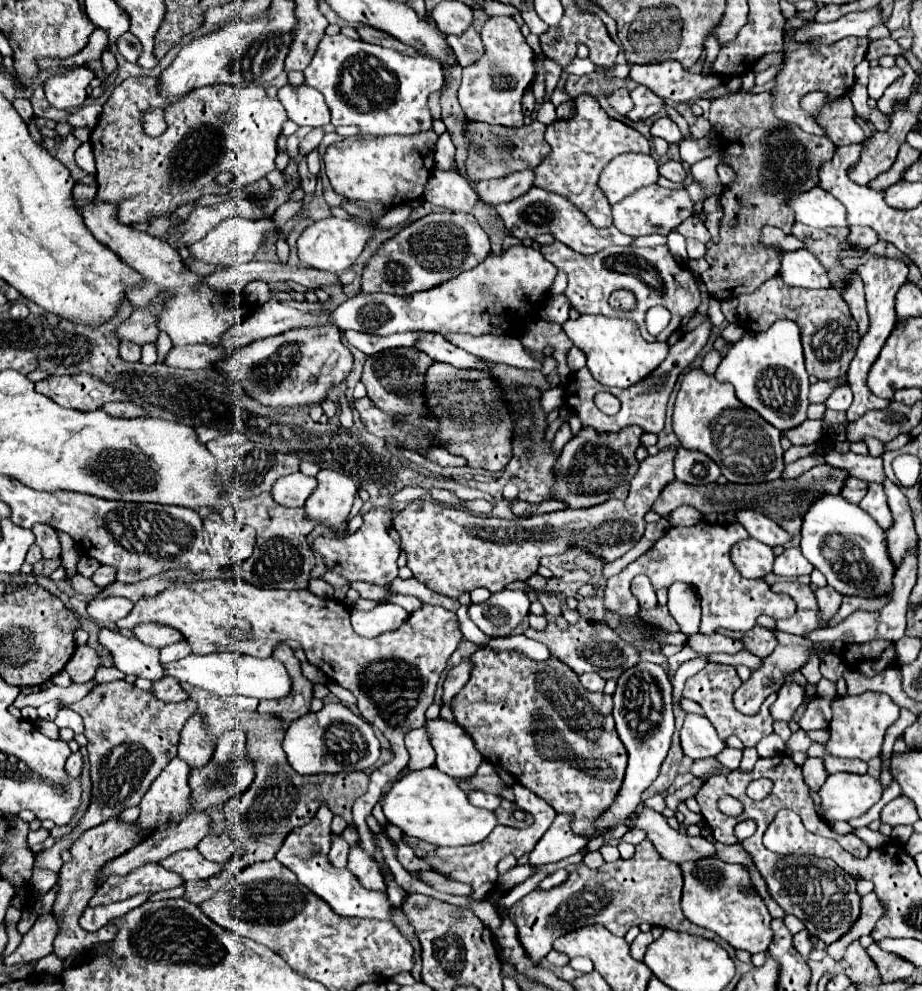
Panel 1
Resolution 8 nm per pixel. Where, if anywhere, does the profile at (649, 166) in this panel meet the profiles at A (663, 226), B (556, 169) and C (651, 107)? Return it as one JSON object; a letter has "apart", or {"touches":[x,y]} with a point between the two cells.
{"A":{"touches":[633,193]},"B":{"touches":[606,165]},"C":"apart"}

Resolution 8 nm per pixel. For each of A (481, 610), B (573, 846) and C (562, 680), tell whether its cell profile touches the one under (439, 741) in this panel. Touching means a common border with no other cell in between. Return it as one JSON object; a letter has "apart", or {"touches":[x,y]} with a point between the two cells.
{"A":"apart","B":"apart","C":{"touches":[470,738]}}

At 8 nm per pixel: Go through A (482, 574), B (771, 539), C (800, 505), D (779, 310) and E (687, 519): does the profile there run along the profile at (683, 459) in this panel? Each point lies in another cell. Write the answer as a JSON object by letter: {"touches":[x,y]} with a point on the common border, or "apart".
{"A":{"touches":[673,463]},"B":"apart","C":{"touches":[693,484]},"D":"apart","E":"apart"}

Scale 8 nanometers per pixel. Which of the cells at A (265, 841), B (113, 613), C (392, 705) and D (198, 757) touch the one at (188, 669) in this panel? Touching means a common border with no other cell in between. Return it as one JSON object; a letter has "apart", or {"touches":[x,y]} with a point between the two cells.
{"A":{"touches":[193,685]},"B":"apart","C":{"touches":[215,653]},"D":"apart"}

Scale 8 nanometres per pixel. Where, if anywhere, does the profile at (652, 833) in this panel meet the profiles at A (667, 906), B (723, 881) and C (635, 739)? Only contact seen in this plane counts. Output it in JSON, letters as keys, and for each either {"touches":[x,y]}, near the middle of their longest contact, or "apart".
{"A":{"touches":[659,853]},"B":{"touches":[697,859]},"C":{"touches":[631,814]}}

